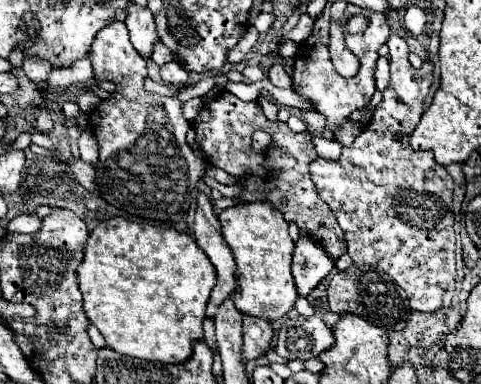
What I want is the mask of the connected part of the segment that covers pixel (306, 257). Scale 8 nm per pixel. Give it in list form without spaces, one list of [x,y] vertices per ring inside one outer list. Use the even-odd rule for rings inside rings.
[[[301,235],[293,249],[293,279],[297,287],[297,295],[307,297],[323,277],[327,277],[333,269],[333,261],[327,253],[307,235]]]

